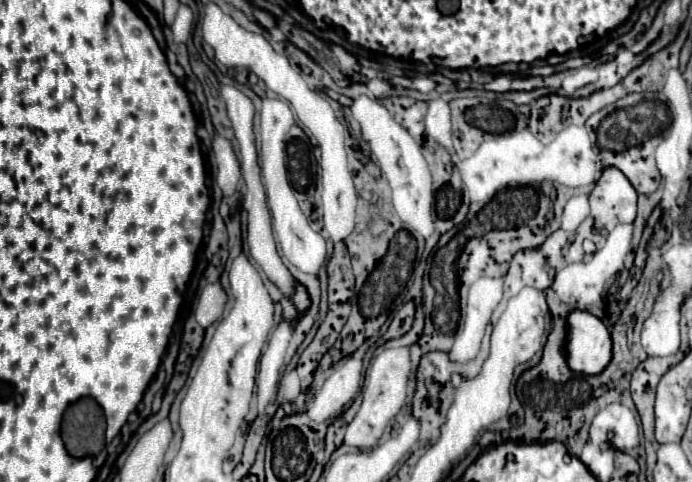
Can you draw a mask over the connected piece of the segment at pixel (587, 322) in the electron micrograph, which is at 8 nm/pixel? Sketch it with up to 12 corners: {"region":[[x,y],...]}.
{"region":[[586,310],[566,318],[566,360],[574,372],[600,374],[612,340]]}

